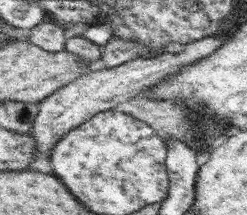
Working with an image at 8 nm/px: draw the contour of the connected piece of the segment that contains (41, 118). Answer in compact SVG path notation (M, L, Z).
M217 34L210 35L183 46L178 54L163 53L160 56L139 57L124 62L123 65L107 69L99 68L88 74L78 76L73 82L69 82L69 84L45 97L43 101L36 103L38 112L33 120L30 132L34 138L37 156L39 154L49 156L53 146L71 130L84 125L89 119L96 117L98 113L116 108L117 105L131 97L140 96L143 90L149 89L153 85L159 85L165 77L179 72L184 65L194 63L200 58L215 53L224 41L219 40Z

